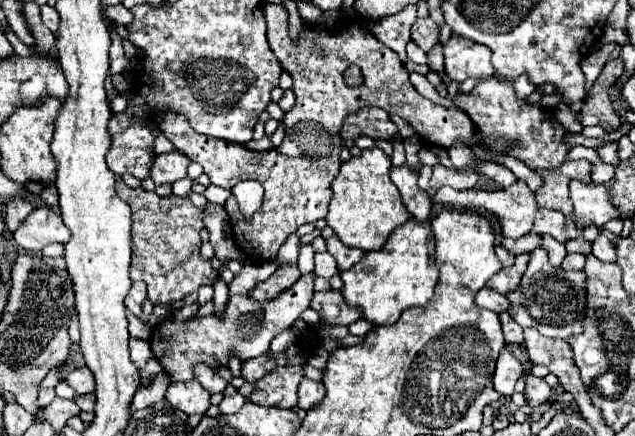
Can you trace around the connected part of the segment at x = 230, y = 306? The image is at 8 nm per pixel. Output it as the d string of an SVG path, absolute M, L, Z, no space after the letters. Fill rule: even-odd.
M314 273L300 277L290 289L280 293L274 301L252 301L246 295L232 295L226 303L226 309L222 315L210 313L210 315L194 315L190 319L176 319L168 315L162 323L158 323L152 329L150 345L154 357L160 361L162 369L170 375L174 381L188 381L194 379L194 367L198 363L206 363L214 373L220 371L220 367L228 369L230 357L238 355L240 361L246 361L250 357L258 357L260 353L268 351L270 341L292 327L292 323L302 315L304 309L310 307L310 299L314 295Z

